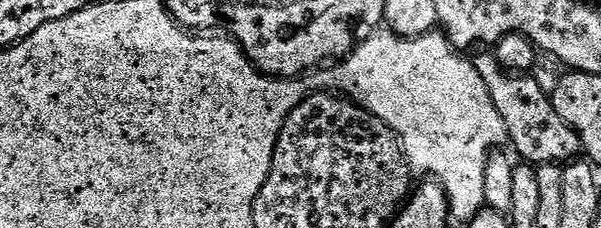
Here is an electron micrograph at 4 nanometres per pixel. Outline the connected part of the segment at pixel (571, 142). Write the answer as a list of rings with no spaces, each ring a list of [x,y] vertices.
[[[493,53],[475,57],[473,64],[492,96],[492,104],[496,104],[496,112],[500,112],[509,145],[514,145],[513,153],[519,159],[530,164],[566,164],[583,153],[581,137],[568,123],[560,120],[547,87],[545,90],[536,79],[529,78],[529,73],[507,70]]]

